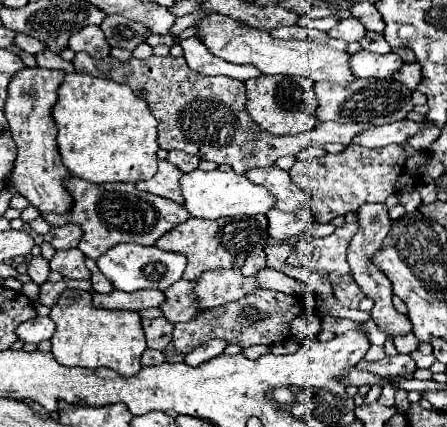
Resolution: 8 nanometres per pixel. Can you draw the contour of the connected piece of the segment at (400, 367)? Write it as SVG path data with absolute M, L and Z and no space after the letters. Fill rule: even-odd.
M394 355L394 357L384 357L382 361L376 363L362 359L358 363L358 369L368 369L370 373L376 375L408 375L416 371L416 363L412 361L410 355Z

